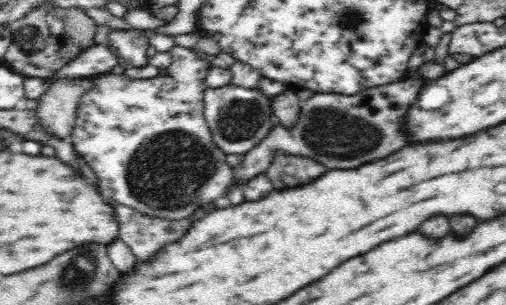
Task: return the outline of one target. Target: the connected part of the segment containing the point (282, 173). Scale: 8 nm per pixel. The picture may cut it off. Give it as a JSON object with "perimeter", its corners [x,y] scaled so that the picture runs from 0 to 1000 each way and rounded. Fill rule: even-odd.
{"perimeter":[[[561,502],[561,508],[545,515],[542,541],[530,554],[530,574],[545,620],[569,620],[569,613],[613,600],[644,561],[648,561],[648,548],[625,534],[621,521],[573,515]]]}

